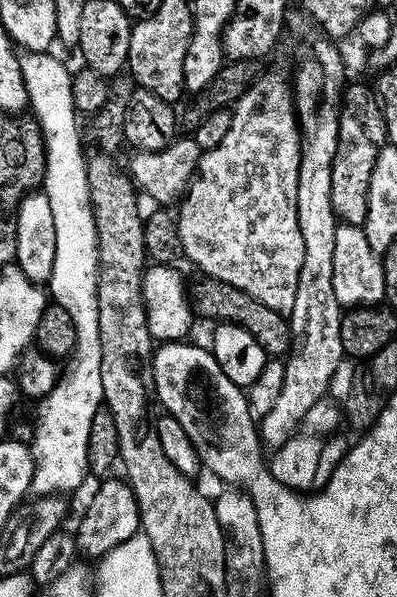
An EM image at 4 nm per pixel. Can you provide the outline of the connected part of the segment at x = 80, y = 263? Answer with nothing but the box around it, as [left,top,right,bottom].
[19,53,104,496]

